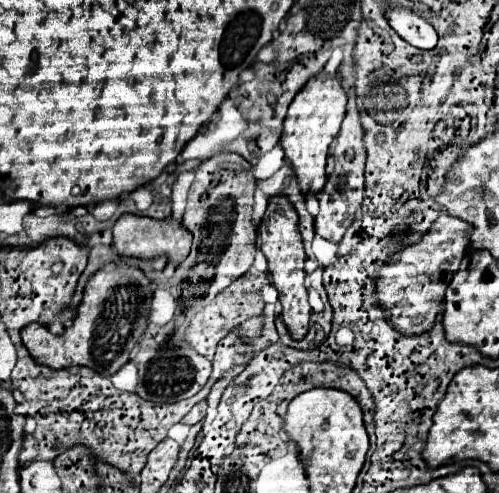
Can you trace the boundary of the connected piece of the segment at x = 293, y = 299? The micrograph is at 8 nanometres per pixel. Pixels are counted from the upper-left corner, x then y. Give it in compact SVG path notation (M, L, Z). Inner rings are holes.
M276 197L270 201L266 215L260 223L260 249L266 255L268 261L268 273L270 281L276 287L282 303L282 321L288 327L288 333L292 339L304 339L310 327L310 305L308 305L308 293L304 289L304 247L300 243L300 233L296 233L296 211L284 197Z

